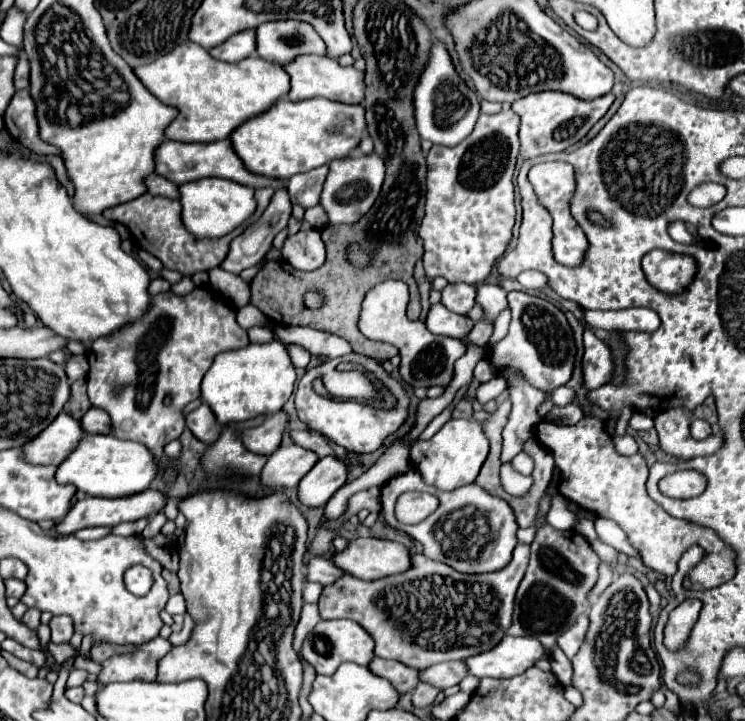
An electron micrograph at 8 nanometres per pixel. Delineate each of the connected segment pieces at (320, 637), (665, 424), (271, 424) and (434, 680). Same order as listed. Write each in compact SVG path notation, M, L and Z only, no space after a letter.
M321 620L315 630L305 638L301 654L307 662L311 662L317 670L317 674L331 676L343 662L355 662L359 666L369 666L369 662L375 658L375 642L371 634L359 626L353 620Z
M671 408L655 416L655 428L659 432L659 444L663 452L689 460L695 456L711 455L725 444L725 436L721 432L702 441L691 438L689 418L691 410L681 408Z
M277 412L277 414L269 416L261 426L241 430L241 442L245 444L247 450L251 450L255 454L271 456L277 450L277 446L281 444L285 430L287 430L287 414Z
M453 660L453 662L441 662L441 664L435 664L435 666L421 670L419 678L421 678L421 682L429 682L429 684L437 686L439 690L445 690L449 686L459 684L467 674L469 672L467 672L465 662Z

